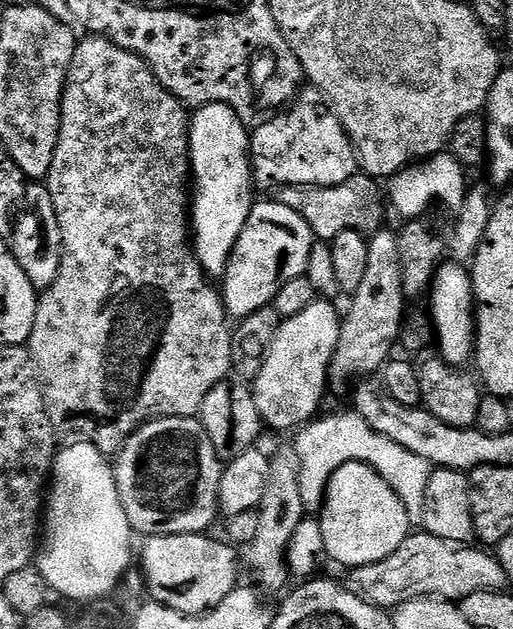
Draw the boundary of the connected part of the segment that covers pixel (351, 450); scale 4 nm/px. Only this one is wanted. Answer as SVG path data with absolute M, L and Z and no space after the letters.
M353 411L335 413L332 417L320 416L312 419L294 434L293 448L299 457L299 490L303 500L304 510L322 510L323 499L327 495L327 485L331 482L332 475L342 465L350 461L359 461L369 466L393 487L397 499L405 503L405 511L409 515L412 526L419 527L423 524L425 511L425 487L431 478L433 467L421 455L413 455L413 451L405 451L405 447L397 447L393 439L385 439L385 435L377 435L365 419L361 419Z

